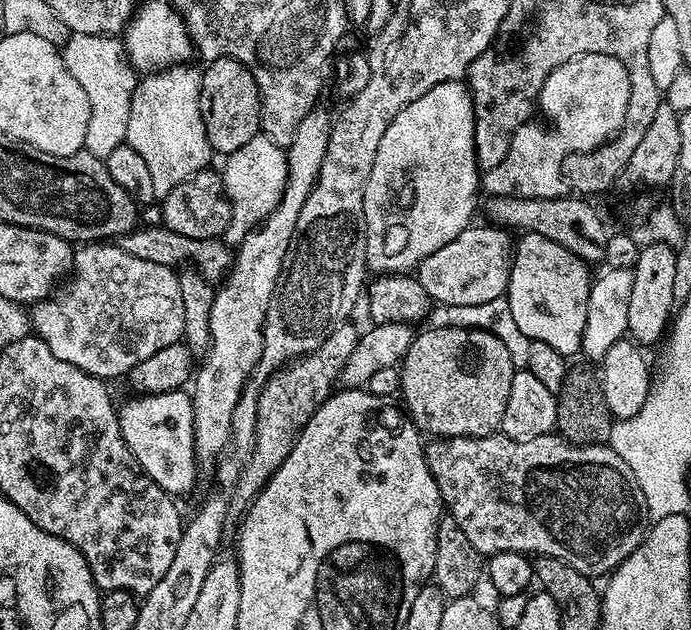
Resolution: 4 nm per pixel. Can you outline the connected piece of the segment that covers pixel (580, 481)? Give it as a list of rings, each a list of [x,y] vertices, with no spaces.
[[[503,434],[446,436],[429,439],[426,444],[426,455],[430,474],[434,474],[434,482],[440,491],[440,499],[447,515],[455,518],[458,526],[462,526],[462,530],[466,533],[466,538],[470,538],[474,550],[478,550],[485,557],[492,556],[495,552],[523,552],[536,556],[553,556],[554,558],[562,558],[562,562],[574,566],[574,570],[578,570],[582,574],[599,578],[600,575],[603,577],[615,570],[645,538],[646,509],[644,495],[638,486],[638,478],[634,478],[634,470],[630,470],[630,466],[626,466],[626,462],[622,462],[622,458],[618,458],[616,451],[607,443],[572,444],[559,434],[535,436],[529,440],[515,440]]]

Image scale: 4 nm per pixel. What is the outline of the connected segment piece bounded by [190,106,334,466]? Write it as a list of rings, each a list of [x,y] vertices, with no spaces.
[[[323,107],[313,108],[302,122],[298,122],[298,130],[294,130],[294,142],[290,142],[286,149],[288,153],[288,181],[284,187],[282,198],[278,206],[269,216],[264,217],[255,228],[251,228],[246,235],[239,237],[240,249],[234,252],[232,267],[227,276],[216,288],[214,306],[210,306],[210,338],[208,351],[203,357],[204,365],[199,365],[194,376],[196,389],[191,389],[192,409],[194,410],[194,446],[196,458],[201,465],[215,465],[224,455],[228,439],[232,436],[230,418],[234,418],[234,406],[238,406],[238,398],[242,394],[244,384],[256,363],[260,360],[264,345],[264,319],[270,306],[270,298],[276,289],[276,283],[282,270],[282,262],[286,258],[286,250],[294,238],[294,230],[298,226],[298,214],[302,214],[302,206],[306,206],[306,198],[316,184],[316,177],[322,170],[322,158],[326,158],[326,142],[330,142],[330,130],[334,119],[333,113],[323,112]]]

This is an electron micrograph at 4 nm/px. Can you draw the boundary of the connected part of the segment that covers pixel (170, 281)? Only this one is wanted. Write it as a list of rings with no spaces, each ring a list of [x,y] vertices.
[[[88,242],[77,247],[72,258],[70,279],[59,292],[31,305],[32,332],[44,340],[49,350],[62,358],[62,362],[70,362],[78,366],[78,370],[86,370],[86,374],[99,380],[112,382],[115,376],[127,377],[138,362],[146,362],[146,358],[162,350],[162,346],[181,343],[184,319],[179,275],[158,262],[134,258],[134,254],[126,254],[126,250],[115,243]]]

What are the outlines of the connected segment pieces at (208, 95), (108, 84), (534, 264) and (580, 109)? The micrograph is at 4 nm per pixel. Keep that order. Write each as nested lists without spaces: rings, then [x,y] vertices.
[[[229,56],[207,61],[200,78],[200,109],[202,122],[206,126],[206,138],[213,153],[227,154],[234,150],[242,150],[242,146],[246,146],[246,142],[250,142],[250,138],[254,138],[261,131],[260,91],[254,82],[254,74],[242,62]]]
[[[73,32],[63,45],[61,56],[90,103],[90,119],[83,149],[104,159],[128,137],[130,99],[138,83],[138,74],[125,58],[124,45],[117,37]]]
[[[525,231],[521,236],[521,240],[517,239],[514,244],[512,273],[508,276],[506,297],[510,311],[518,328],[530,341],[546,342],[548,346],[554,346],[554,350],[558,350],[565,358],[572,358],[575,352],[581,351],[580,339],[586,326],[586,306],[593,282],[593,277],[588,276],[589,265],[570,250],[566,250],[566,246],[558,246],[558,242],[550,242],[550,238],[542,234]]]
[[[582,54],[562,62],[546,78],[538,97],[538,112],[549,120],[548,128],[537,122],[518,126],[506,158],[483,173],[483,191],[534,198],[569,195],[570,185],[564,177],[565,158],[571,152],[591,152],[618,135],[629,106],[630,74],[618,58],[610,54]]]

